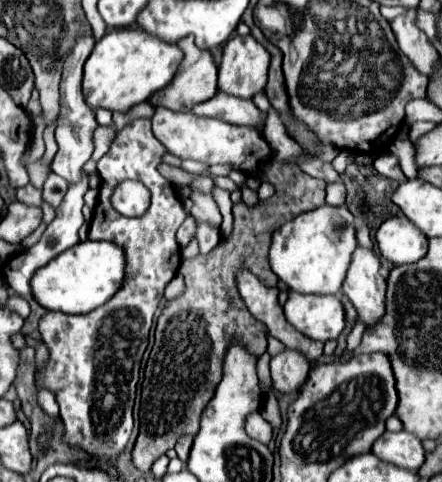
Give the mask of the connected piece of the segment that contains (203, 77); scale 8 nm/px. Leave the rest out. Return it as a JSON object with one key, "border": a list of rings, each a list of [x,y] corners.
{"border":[[[184,37],[178,43],[178,47],[184,51],[184,59],[178,67],[178,73],[168,87],[156,91],[156,95],[150,97],[152,107],[168,107],[172,111],[188,111],[196,103],[202,103],[202,101],[210,99],[212,95],[216,95],[216,91],[218,91],[218,67],[214,63],[212,53],[208,49],[196,47],[194,37]]]}

